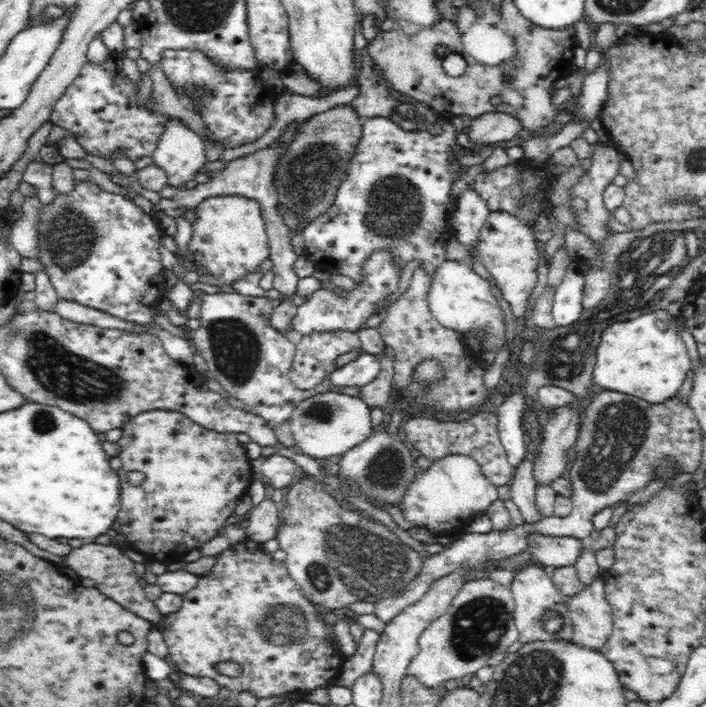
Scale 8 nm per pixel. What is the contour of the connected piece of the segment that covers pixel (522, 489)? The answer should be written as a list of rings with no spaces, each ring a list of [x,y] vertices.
[[[524,456],[514,467],[512,481],[509,484],[510,500],[520,510],[526,523],[539,522],[543,517],[535,506],[536,482],[532,475],[532,460]]]

